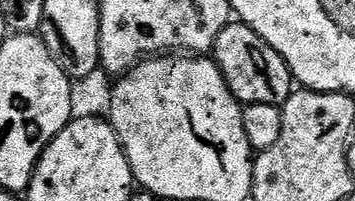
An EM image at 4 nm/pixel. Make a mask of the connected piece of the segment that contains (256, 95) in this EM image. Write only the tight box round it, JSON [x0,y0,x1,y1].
[210,22,294,108]

